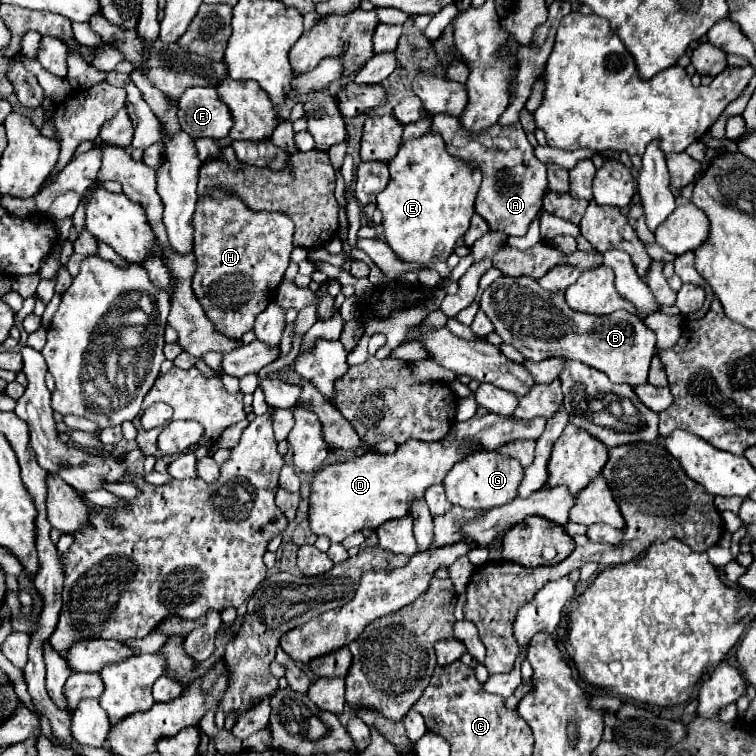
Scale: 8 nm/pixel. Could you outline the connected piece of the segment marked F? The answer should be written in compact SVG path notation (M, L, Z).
M214 87L186 89L178 99L178 121L190 137L222 139L234 121L228 107L218 99Z

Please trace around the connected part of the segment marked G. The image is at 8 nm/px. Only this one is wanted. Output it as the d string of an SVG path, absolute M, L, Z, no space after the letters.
M476 451L476 453L470 453L466 459L458 461L450 469L450 473L444 477L442 485L452 505L460 505L464 509L486 511L486 509L500 507L516 499L520 481L522 481L522 465L516 459L504 457L498 451Z

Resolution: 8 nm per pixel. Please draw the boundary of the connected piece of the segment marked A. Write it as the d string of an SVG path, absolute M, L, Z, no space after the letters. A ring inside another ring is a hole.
M434 115L432 133L438 133L452 157L476 163L482 169L482 185L476 197L476 213L480 213L490 229L502 231L504 235L524 235L530 221L536 217L542 207L542 195L546 191L546 165L540 163L534 155L532 145L522 131L522 125L492 125L480 135L468 135L456 117Z

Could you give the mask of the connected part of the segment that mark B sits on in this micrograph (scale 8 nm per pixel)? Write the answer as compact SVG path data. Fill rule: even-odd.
M498 277L484 289L478 303L502 341L516 347L530 361L568 357L604 371L612 383L646 383L650 359L656 353L656 335L644 321L628 311L616 311L602 317L576 313L568 307L564 293L552 295L530 277ZM562 329L566 333L560 333Z

